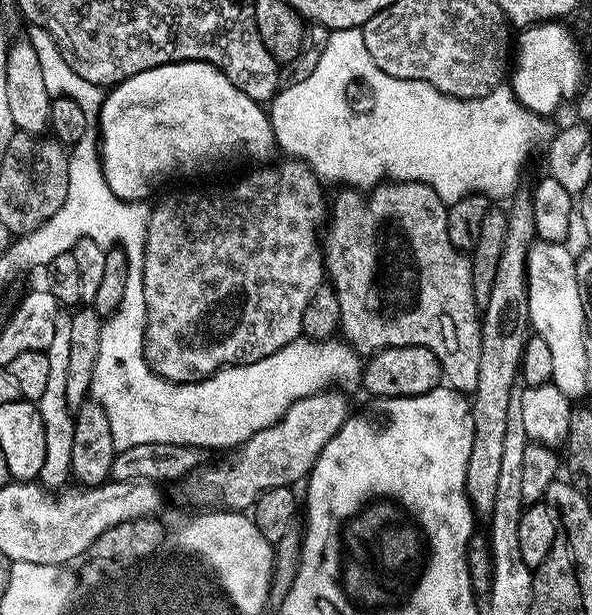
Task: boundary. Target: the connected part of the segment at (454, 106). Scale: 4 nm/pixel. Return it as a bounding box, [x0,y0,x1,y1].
[270,28,554,204]

